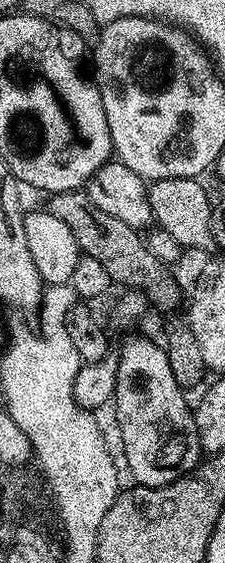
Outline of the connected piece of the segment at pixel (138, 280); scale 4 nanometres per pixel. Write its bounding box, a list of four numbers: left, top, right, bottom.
[48,189,184,315]

